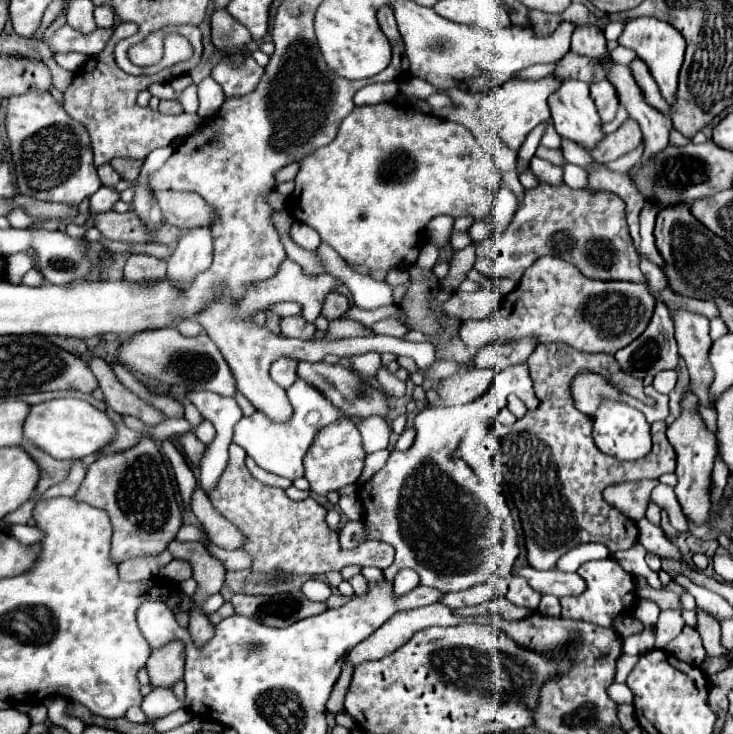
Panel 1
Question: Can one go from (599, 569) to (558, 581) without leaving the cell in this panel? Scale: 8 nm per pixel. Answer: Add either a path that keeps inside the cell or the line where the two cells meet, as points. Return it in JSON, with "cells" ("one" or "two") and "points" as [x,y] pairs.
{"cells":"two","points":[[561,599],[563,597],[577,596],[583,594],[586,591],[586,581],[577,572]]}

